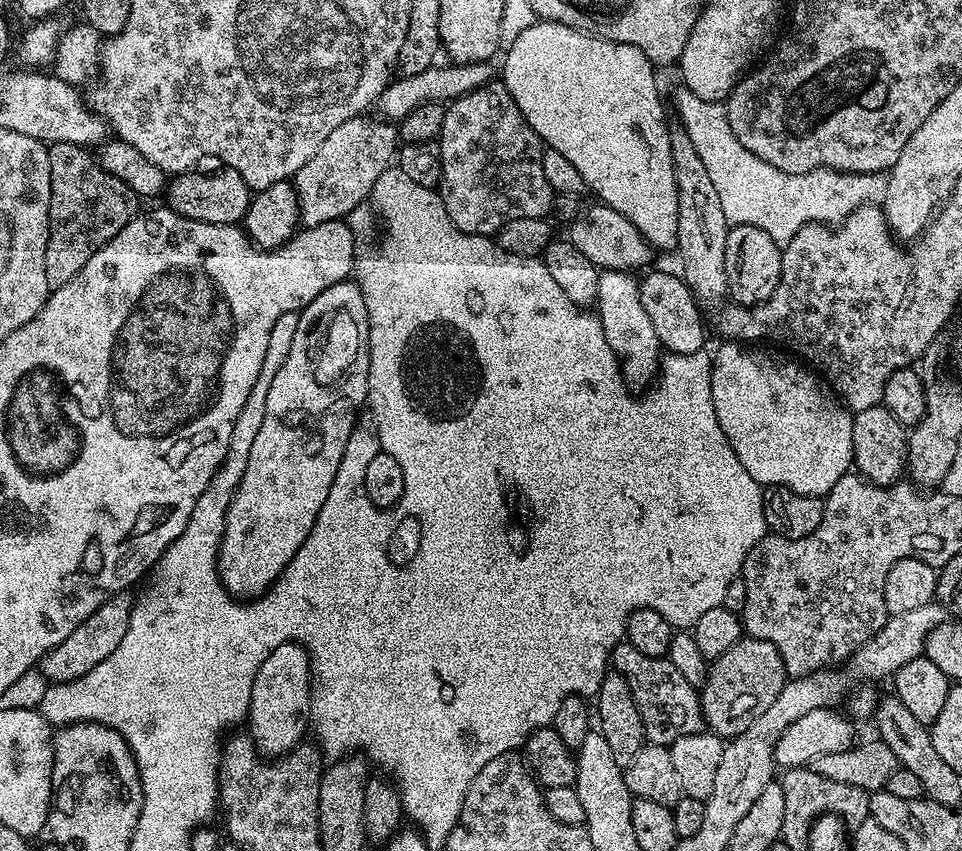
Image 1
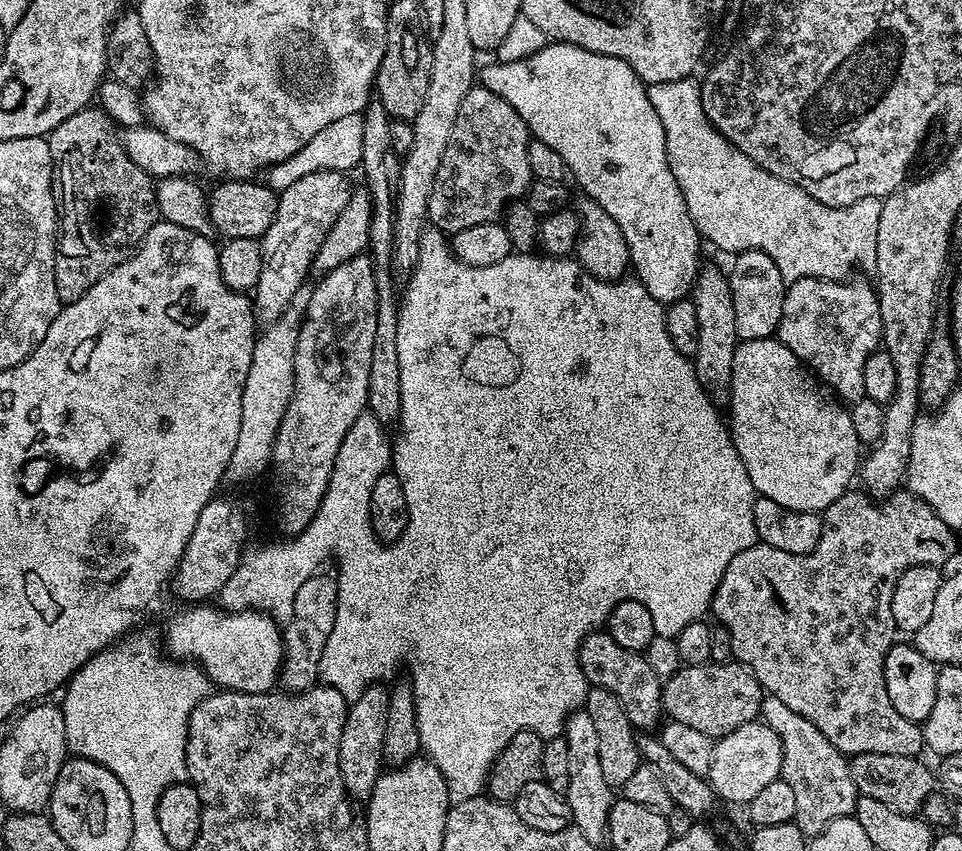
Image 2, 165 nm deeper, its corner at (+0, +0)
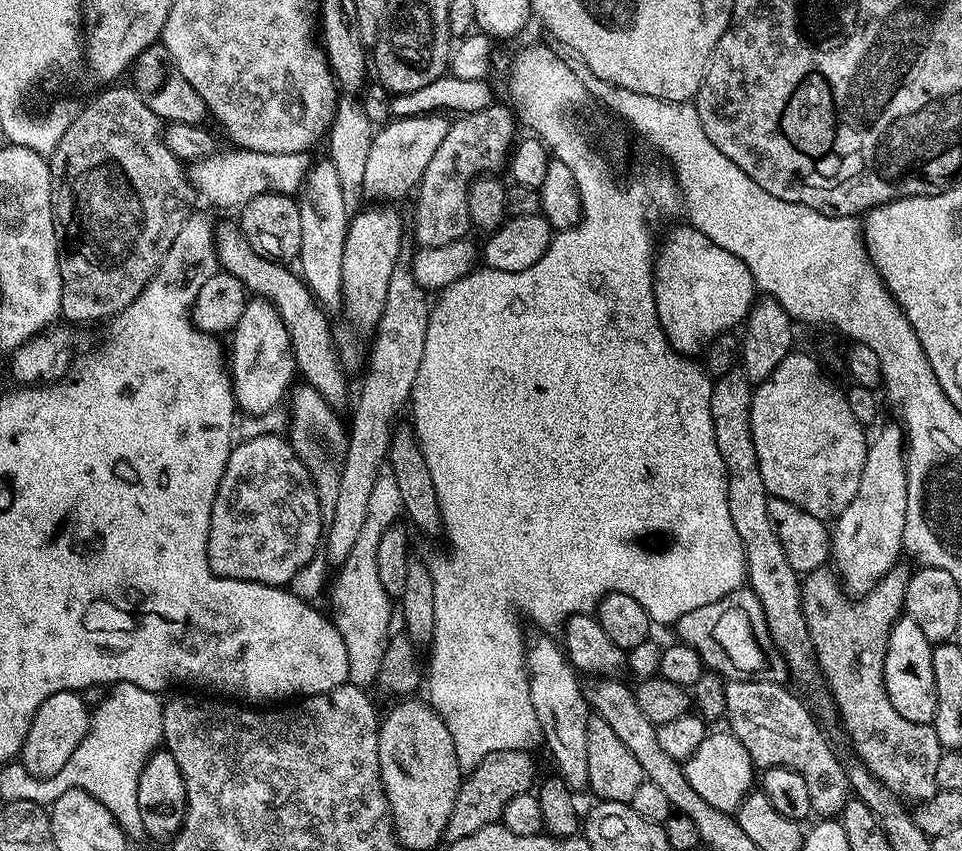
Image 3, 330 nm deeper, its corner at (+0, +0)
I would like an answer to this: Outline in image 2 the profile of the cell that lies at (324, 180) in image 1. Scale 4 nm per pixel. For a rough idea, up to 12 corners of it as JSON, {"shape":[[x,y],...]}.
{"shape":[[311,172],[279,193],[254,289],[261,321],[285,315],[348,176]]}

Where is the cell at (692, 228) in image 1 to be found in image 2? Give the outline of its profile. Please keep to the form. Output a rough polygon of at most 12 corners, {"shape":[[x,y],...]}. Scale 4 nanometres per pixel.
{"shape":[[705,263],[690,289],[698,314],[694,375],[729,403],[738,343],[725,269]]}

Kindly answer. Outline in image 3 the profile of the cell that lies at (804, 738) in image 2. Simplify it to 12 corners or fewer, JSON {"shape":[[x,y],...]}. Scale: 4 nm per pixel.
{"shape":[[725,683],[751,763],[789,768],[817,817],[850,800],[847,771],[788,688]]}

